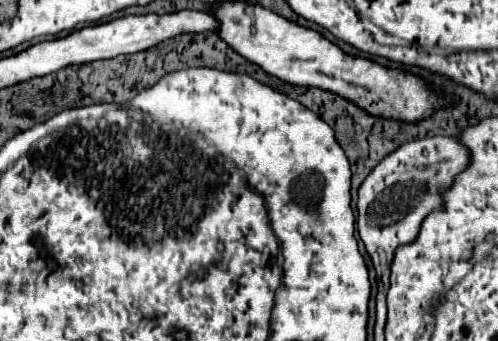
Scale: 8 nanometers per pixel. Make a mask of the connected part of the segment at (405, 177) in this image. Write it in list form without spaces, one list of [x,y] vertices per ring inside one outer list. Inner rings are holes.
[[[426,137],[408,141],[400,149],[384,157],[358,187],[358,233],[376,269],[380,291],[386,293],[390,277],[390,261],[398,245],[416,239],[420,221],[440,205],[440,189],[452,183],[452,177],[468,163],[468,151],[456,137]]]

